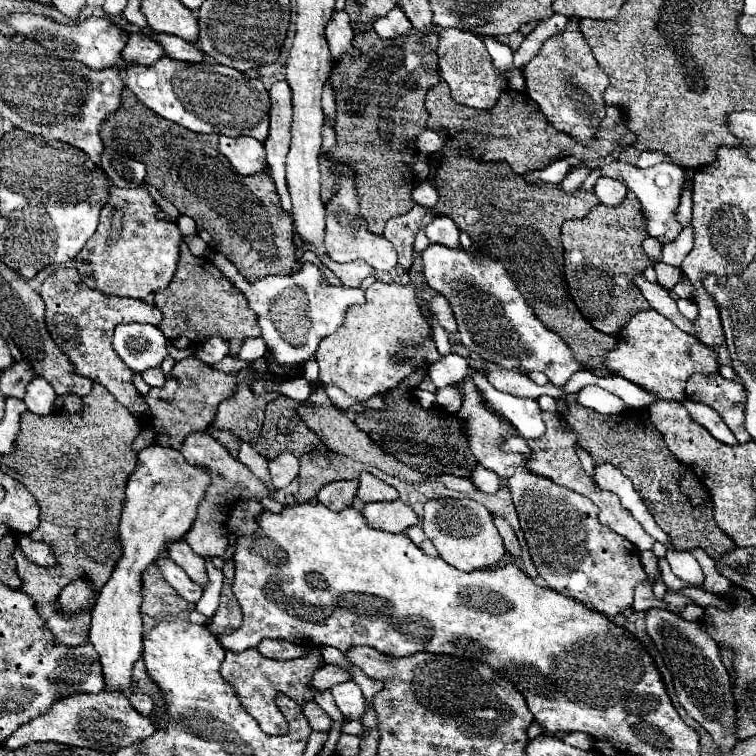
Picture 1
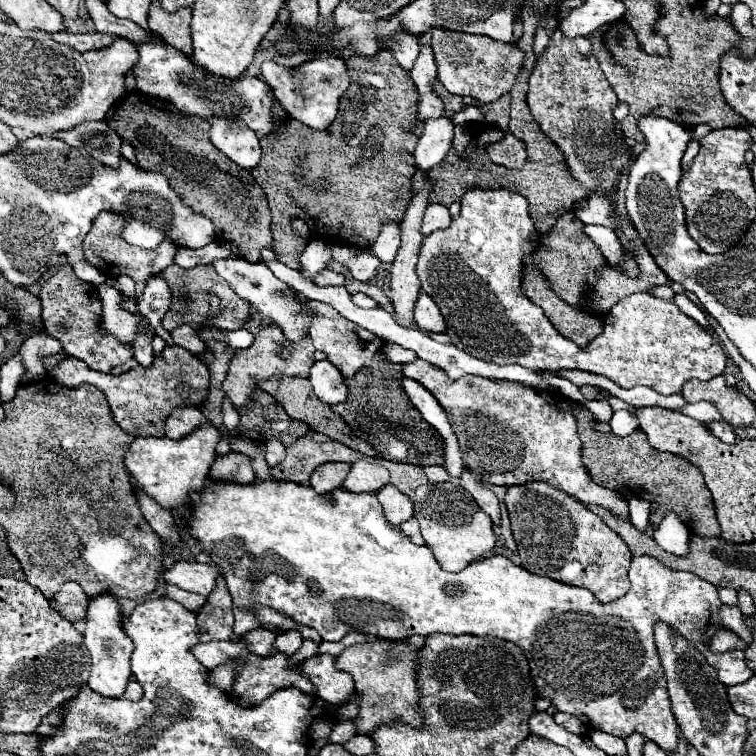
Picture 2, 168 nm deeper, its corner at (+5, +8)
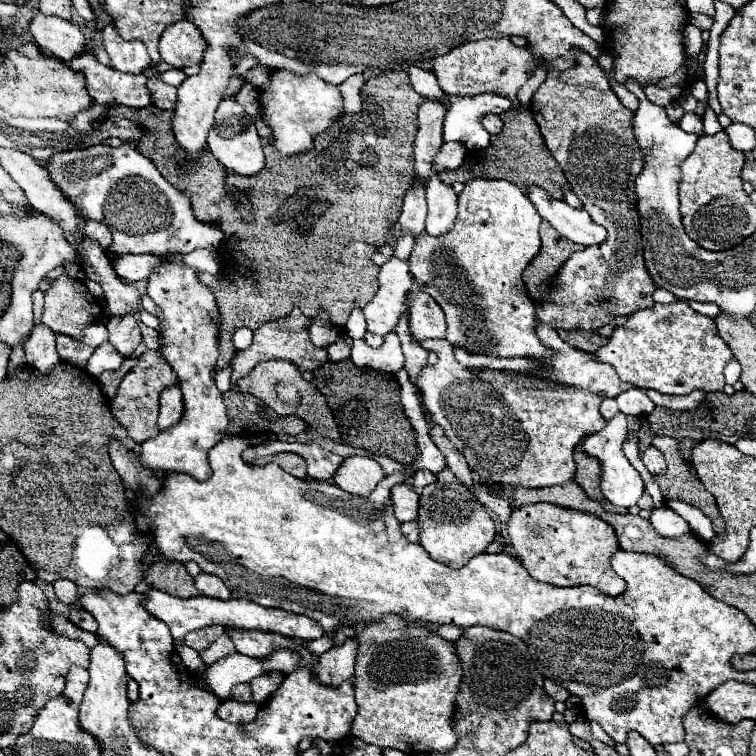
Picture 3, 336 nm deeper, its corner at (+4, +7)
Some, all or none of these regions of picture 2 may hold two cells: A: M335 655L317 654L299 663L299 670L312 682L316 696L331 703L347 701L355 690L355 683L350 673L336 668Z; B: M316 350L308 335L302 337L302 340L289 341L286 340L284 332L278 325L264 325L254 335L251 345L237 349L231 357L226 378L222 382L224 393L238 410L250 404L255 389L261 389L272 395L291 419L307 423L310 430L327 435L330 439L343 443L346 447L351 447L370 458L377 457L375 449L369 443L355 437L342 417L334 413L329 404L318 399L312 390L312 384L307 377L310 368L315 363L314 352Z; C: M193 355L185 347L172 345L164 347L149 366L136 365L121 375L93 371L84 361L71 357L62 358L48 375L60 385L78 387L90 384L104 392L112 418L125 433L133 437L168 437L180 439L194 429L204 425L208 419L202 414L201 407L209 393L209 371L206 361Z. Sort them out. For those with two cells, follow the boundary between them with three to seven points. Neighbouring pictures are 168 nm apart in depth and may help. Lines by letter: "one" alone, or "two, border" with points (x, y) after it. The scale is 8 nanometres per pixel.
A: one
B: two, border (306, 378), (301, 376), (272, 375), (262, 380), (257, 387)
C: two, border (200, 407), (181, 405), (174, 408), (164, 421), (165, 435)

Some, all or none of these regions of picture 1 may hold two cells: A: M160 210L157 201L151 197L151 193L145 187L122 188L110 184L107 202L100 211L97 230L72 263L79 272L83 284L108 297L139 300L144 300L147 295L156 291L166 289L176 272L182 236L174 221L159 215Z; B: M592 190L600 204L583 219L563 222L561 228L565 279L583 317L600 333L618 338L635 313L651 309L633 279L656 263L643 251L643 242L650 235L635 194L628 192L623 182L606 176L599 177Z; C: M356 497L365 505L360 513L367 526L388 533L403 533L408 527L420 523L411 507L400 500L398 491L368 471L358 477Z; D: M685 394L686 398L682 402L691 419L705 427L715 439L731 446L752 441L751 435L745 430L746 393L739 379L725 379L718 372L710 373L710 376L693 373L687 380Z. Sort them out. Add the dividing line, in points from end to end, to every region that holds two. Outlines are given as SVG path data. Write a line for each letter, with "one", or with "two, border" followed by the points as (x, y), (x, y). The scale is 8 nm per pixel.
A: one
B: two, border (628, 192), (620, 204), (615, 206), (600, 204)
C: two, border (399, 500), (382, 501), (365, 503)
D: two, border (686, 398), (708, 404), (720, 416), (738, 442)

